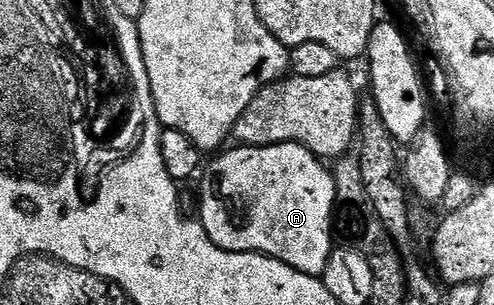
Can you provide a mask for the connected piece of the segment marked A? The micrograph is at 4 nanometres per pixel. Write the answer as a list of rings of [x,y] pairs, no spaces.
[[[271,144],[270,146],[258,146],[257,148],[249,148],[247,146],[235,147],[230,149],[229,152],[221,151],[219,153],[221,156],[209,168],[207,165],[202,172],[204,181],[200,184],[200,213],[198,213],[198,219],[200,225],[206,230],[208,237],[219,248],[227,252],[257,252],[263,256],[286,262],[286,266],[290,266],[302,274],[323,277],[326,270],[326,262],[330,262],[330,254],[334,247],[334,241],[332,241],[332,236],[334,237],[334,213],[338,208],[336,183],[332,177],[332,172],[329,169],[324,169],[326,167],[325,161],[321,157],[315,156],[310,149],[302,144]]]

